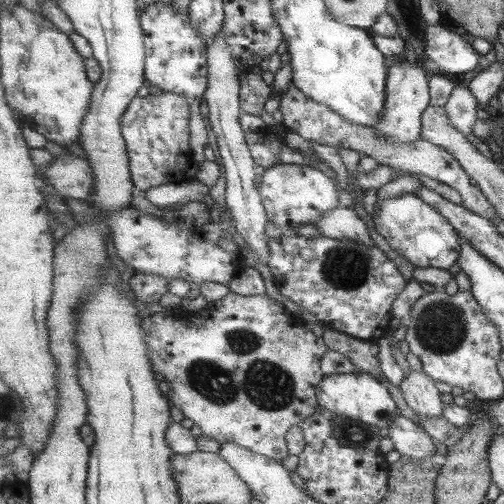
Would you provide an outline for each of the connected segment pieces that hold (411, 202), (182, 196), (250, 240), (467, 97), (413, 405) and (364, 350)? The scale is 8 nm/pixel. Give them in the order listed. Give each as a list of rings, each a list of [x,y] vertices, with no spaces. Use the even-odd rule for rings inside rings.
[[[416,193],[378,202],[372,217],[376,232],[414,267],[449,270],[461,256],[462,244],[458,230],[434,205],[427,204],[427,201],[421,200]]]
[[[180,182],[155,186],[145,192],[146,198],[158,208],[174,208],[177,202],[197,201],[202,202],[209,188],[199,182]]]
[[[221,28],[221,32],[215,36],[215,40],[208,46],[208,62],[207,65],[210,68],[208,77],[208,89],[204,96],[209,108],[209,120],[213,126],[213,131],[216,136],[216,143],[218,144],[218,150],[220,151],[220,157],[222,158],[222,164],[225,168],[226,177],[226,202],[231,212],[231,216],[235,218],[236,227],[240,236],[244,239],[246,244],[255,252],[258,260],[261,263],[268,264],[271,254],[269,248],[269,241],[272,239],[267,236],[265,232],[265,226],[270,223],[268,219],[268,212],[266,211],[265,205],[262,201],[260,188],[255,188],[255,164],[253,153],[251,152],[250,146],[246,139],[246,132],[243,130],[242,124],[240,123],[240,115],[242,112],[242,103],[240,98],[241,83],[240,83],[240,72],[233,60],[233,52],[231,52],[231,46],[227,44],[225,40],[225,32]]]
[[[459,84],[455,86],[448,103],[444,106],[447,110],[447,116],[451,120],[451,124],[461,133],[468,136],[471,142],[475,144],[475,149],[479,150],[486,158],[493,158],[493,152],[489,150],[489,146],[485,144],[478,136],[474,135],[473,129],[479,116],[477,115],[477,108],[479,103],[477,98],[471,93],[471,90],[466,84]]]
[[[409,369],[399,386],[408,406],[419,418],[443,417],[444,403],[435,381],[424,370],[418,372]]]
[[[324,328],[324,332],[322,334],[324,340],[326,341],[326,345],[330,348],[331,351],[337,351],[341,354],[344,354],[348,359],[351,359],[351,362],[356,367],[359,367],[361,372],[371,373],[374,377],[384,376],[381,363],[378,357],[379,354],[379,346],[375,341],[364,341],[354,336],[334,331],[331,329]]]

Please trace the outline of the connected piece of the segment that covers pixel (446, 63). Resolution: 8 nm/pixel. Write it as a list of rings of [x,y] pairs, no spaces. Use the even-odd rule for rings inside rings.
[[[430,25],[425,35],[425,54],[436,69],[449,74],[476,74],[479,54],[464,36],[443,25]]]

